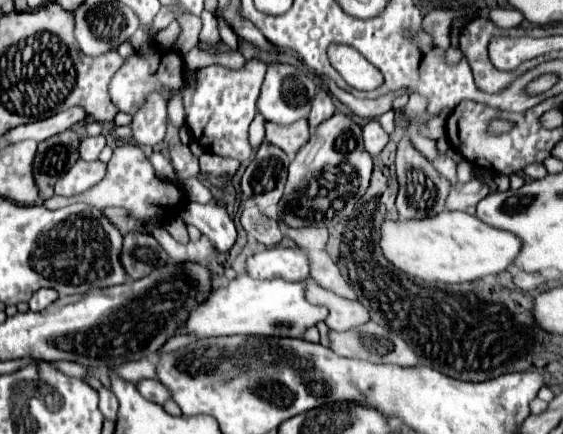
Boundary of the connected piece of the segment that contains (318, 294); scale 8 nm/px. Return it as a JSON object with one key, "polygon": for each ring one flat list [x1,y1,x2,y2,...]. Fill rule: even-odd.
{"polygon":[[312,277,306,279,306,295,308,295,310,303,316,303,316,305,322,305,328,309,328,319,324,323,334,331,348,331,370,319,368,311,358,301,340,297,332,291,320,287]]}

